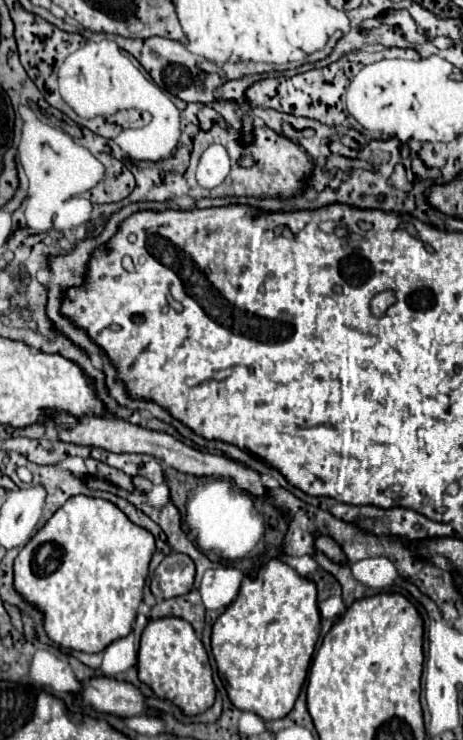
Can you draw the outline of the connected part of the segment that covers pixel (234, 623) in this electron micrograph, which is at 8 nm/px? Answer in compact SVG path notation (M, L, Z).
M271 558L255 576L241 580L239 596L213 624L211 650L217 670L227 680L233 706L255 712L263 720L277 720L291 712L319 638L321 616L317 586L299 576L289 564Z

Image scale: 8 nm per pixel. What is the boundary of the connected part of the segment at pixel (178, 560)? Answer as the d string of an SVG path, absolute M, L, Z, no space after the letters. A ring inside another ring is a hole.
M171 552L155 568L151 576L151 592L159 600L181 596L193 588L193 578L195 578L193 560L187 554Z

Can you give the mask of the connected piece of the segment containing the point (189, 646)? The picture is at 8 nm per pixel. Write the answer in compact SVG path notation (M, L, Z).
M171 616L169 620L153 620L147 624L141 636L141 648L137 656L139 680L145 682L155 696L173 700L185 714L201 714L215 702L213 670L207 650L199 636L185 620Z

